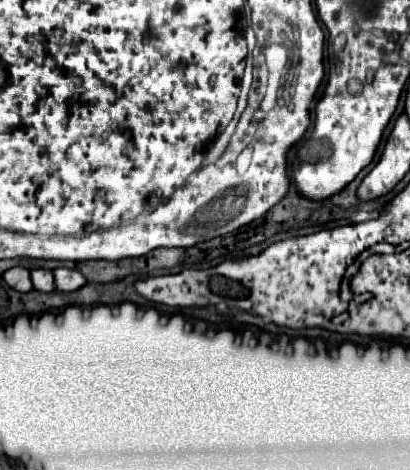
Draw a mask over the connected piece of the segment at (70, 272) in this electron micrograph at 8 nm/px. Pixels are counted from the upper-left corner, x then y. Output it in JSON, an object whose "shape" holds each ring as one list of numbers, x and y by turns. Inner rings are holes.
{"shape":[[53,269,57,291,77,291,85,285,85,277,75,269]]}

